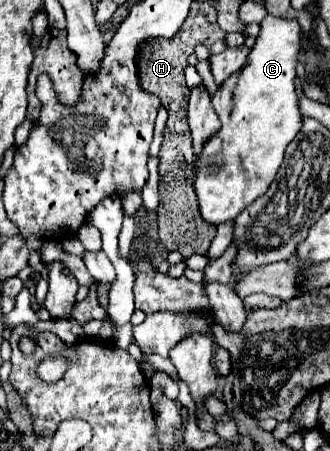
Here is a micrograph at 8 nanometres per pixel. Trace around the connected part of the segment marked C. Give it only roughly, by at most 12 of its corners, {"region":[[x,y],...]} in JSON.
{"region":[[265,16],[213,94],[191,162],[205,222],[231,222],[301,130],[301,28]]}

